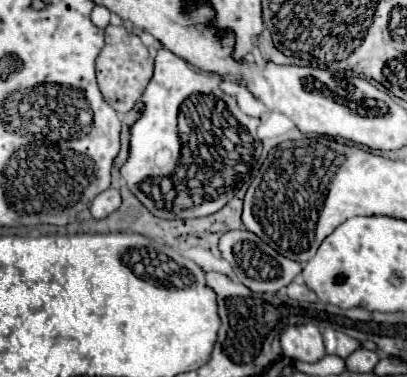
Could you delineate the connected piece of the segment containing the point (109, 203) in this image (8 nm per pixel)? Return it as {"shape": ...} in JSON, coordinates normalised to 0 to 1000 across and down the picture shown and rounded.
{"shape":[[[263,499],[258,509],[248,509],[248,515],[238,515],[238,520],[229,525],[219,562],[224,562],[229,578],[258,578],[258,573],[268,573],[273,562],[283,562],[283,557],[292,552],[292,541],[297,541],[297,515],[292,515],[292,504]]]}

